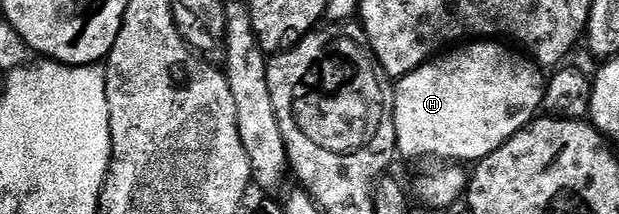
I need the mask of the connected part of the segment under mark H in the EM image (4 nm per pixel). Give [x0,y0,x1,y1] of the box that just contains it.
[394,41,547,165]

